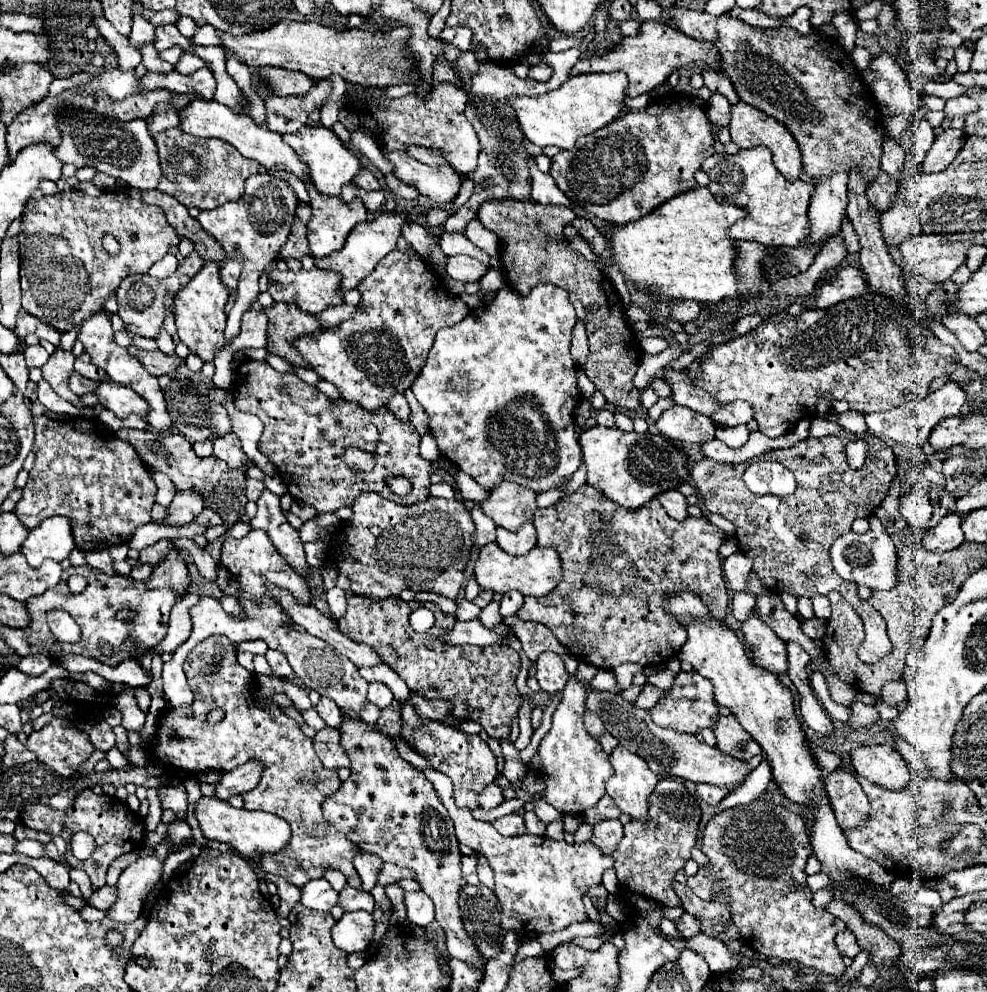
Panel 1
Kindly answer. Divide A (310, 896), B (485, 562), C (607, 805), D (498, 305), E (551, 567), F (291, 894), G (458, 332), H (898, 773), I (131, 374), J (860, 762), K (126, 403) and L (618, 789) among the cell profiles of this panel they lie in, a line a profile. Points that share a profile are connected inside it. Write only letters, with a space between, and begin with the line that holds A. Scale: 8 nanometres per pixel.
A
B E
C
D G
F
H J
I
K
L

